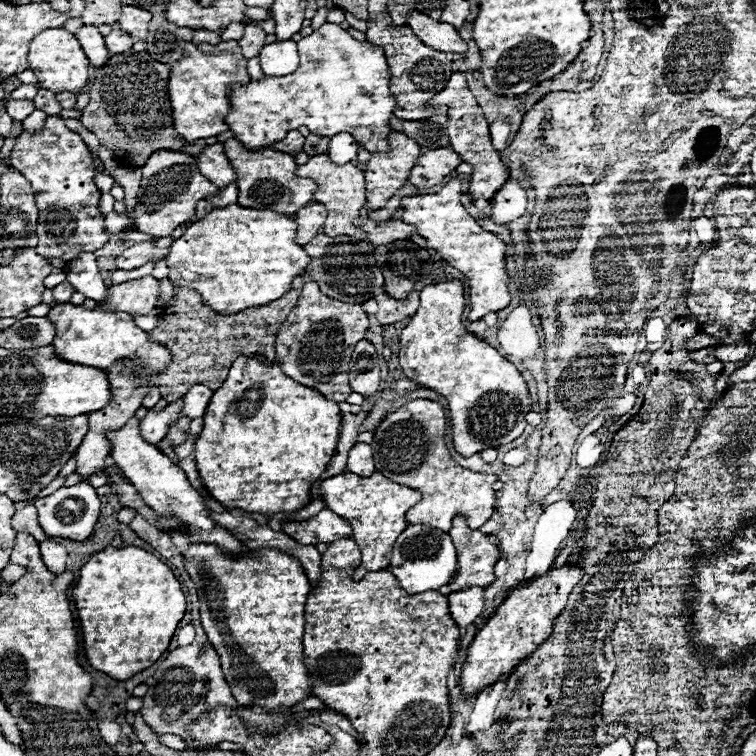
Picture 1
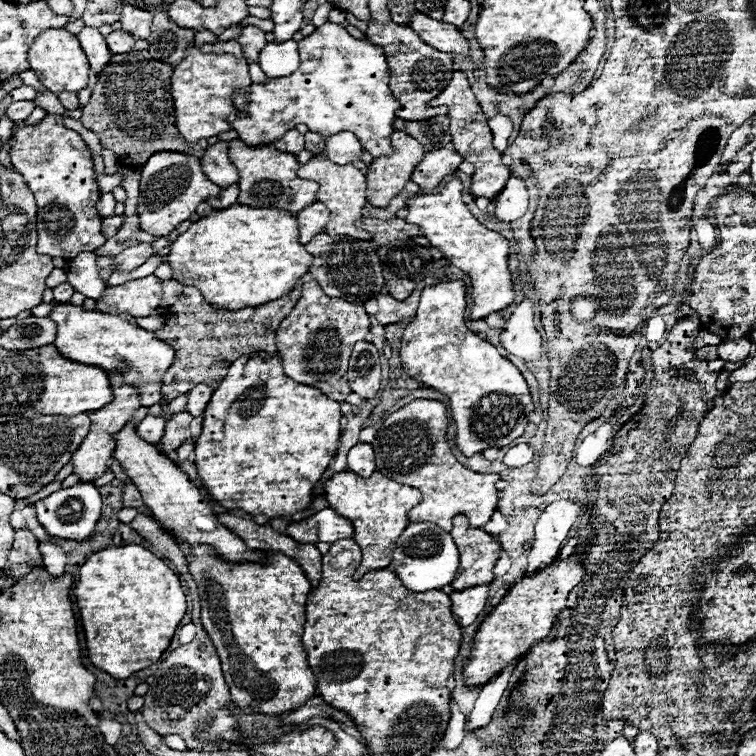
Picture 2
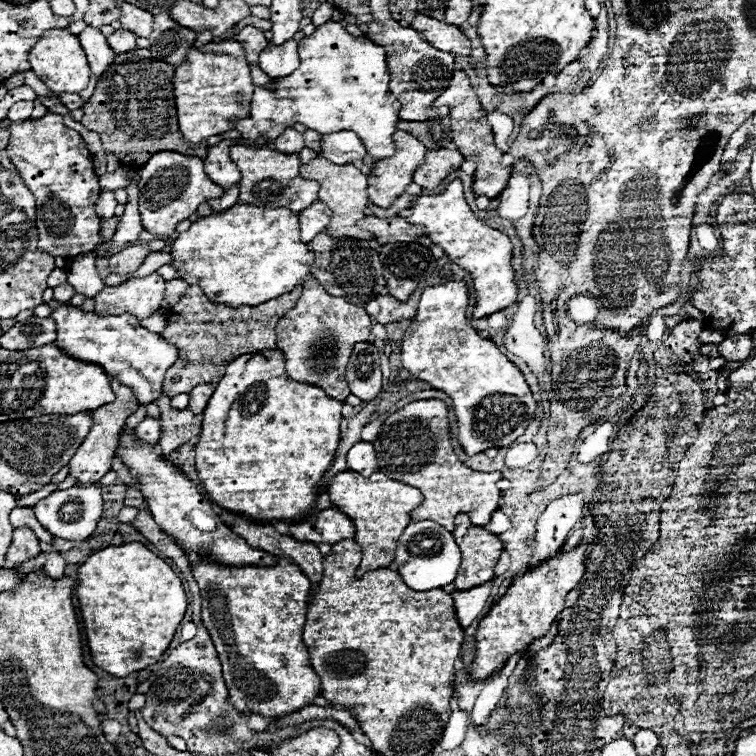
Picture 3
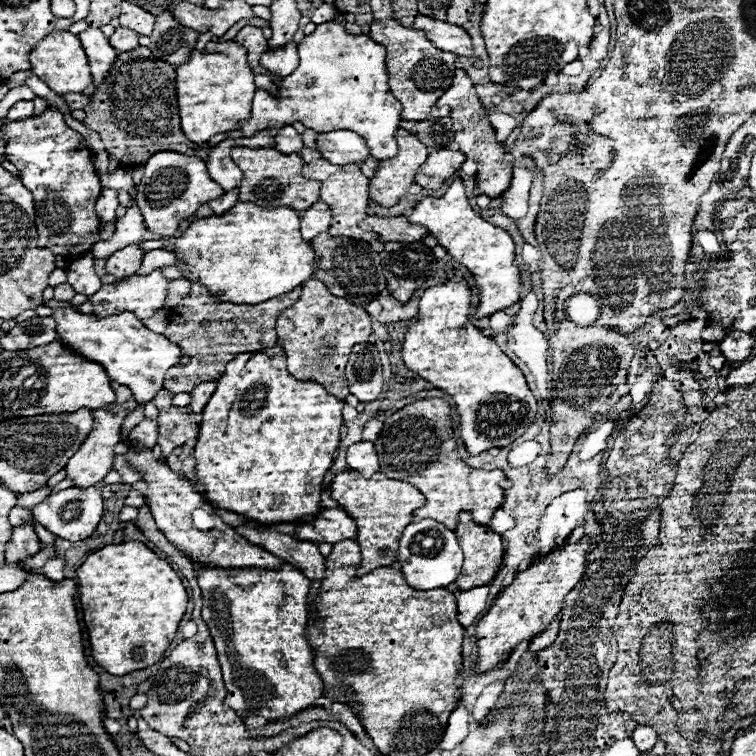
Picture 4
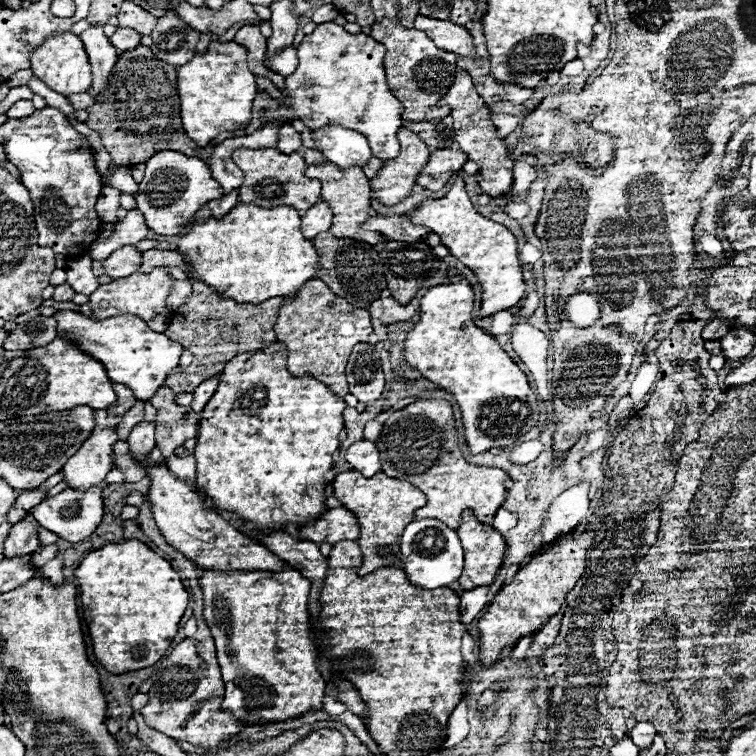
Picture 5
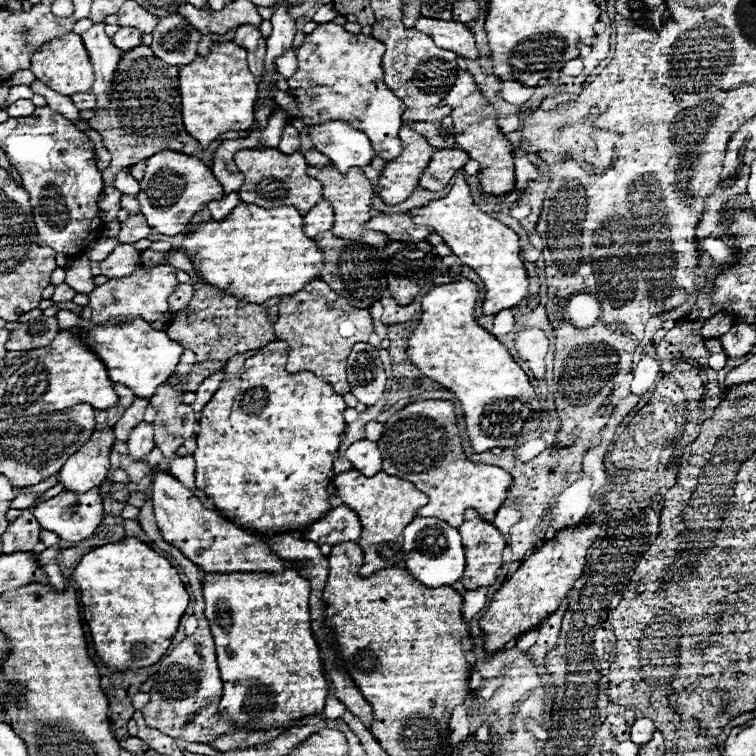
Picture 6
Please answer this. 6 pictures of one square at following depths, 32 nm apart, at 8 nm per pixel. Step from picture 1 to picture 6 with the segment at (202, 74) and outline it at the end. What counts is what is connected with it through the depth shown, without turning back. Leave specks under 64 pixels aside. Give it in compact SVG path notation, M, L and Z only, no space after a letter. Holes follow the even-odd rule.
M214 42L210 54L206 58L196 58L194 62L180 68L180 96L182 96L182 118L186 132L196 138L202 146L210 146L220 134L230 130L248 130L254 124L254 102L256 102L256 78L248 70L246 50L236 46L234 42L220 44Z

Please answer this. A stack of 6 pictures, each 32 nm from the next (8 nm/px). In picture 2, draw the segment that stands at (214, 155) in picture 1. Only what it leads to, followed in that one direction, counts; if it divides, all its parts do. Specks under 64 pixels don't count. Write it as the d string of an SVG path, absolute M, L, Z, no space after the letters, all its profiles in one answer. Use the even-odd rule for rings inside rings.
M218 142L214 146L208 146L206 154L200 160L204 174L220 188L228 188L238 182L238 170L228 158L228 142Z

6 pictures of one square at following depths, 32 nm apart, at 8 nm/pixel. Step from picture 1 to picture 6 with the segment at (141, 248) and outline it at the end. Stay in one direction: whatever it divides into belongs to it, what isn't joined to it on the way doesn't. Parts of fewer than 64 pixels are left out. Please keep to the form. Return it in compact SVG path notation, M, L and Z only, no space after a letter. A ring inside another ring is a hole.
M118 244L102 262L100 270L106 278L124 278L130 274L130 270L136 270L140 266L138 250L134 250L130 244Z

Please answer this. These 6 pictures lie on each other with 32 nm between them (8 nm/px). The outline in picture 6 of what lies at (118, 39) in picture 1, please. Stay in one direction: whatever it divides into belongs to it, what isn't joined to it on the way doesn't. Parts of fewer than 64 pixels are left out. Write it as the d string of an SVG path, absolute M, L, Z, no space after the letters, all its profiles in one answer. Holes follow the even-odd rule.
M120 28L114 36L112 36L114 46L118 46L122 52L128 52L136 46L142 44L142 32L138 28Z

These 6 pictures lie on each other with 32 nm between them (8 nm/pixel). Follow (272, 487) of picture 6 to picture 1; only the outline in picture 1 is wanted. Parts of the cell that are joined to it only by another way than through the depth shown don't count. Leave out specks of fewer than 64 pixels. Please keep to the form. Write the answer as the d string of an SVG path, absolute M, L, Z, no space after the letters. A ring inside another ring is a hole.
M238 358L228 372L222 388L218 388L204 414L204 430L196 440L194 456L200 480L214 500L226 508L242 508L254 514L290 514L308 506L310 488L326 470L336 454L340 432L340 408L326 396L302 386L282 374L274 360L266 364L258 358Z

